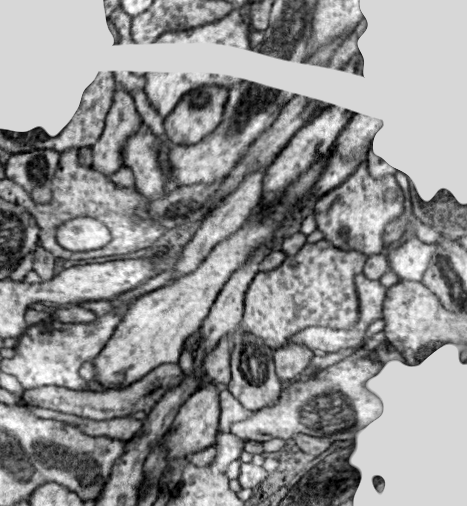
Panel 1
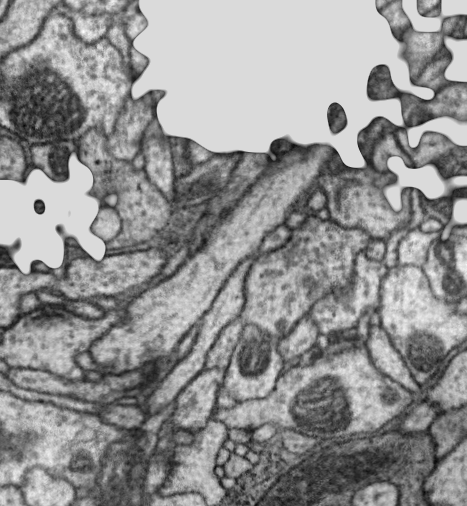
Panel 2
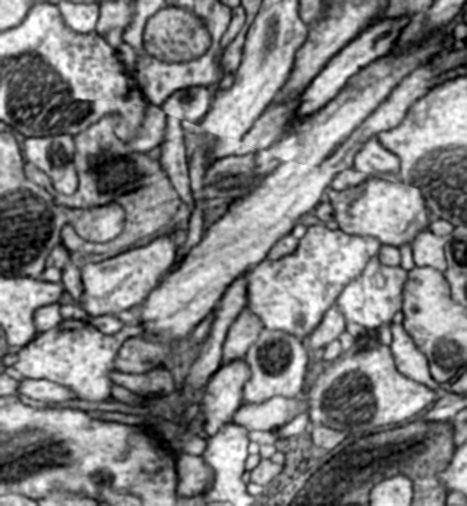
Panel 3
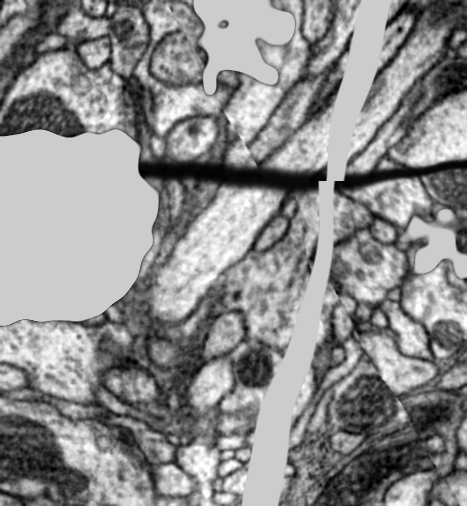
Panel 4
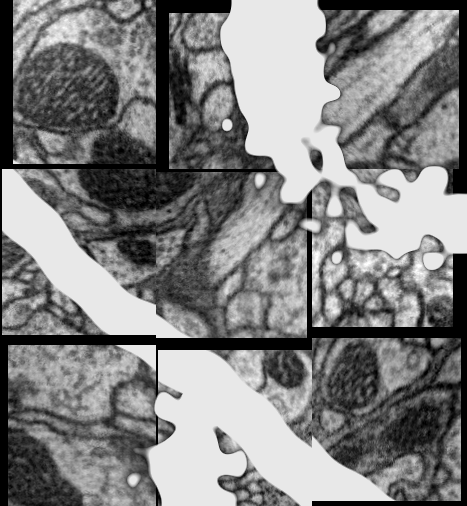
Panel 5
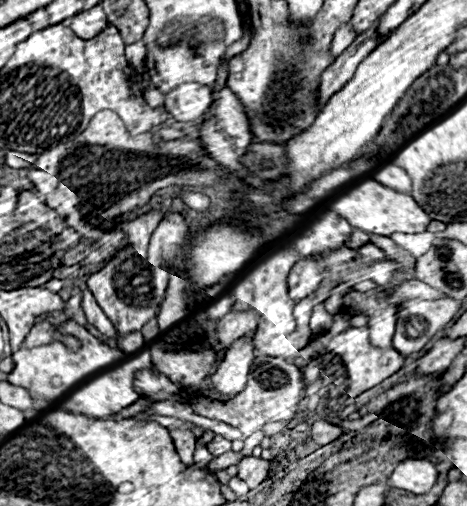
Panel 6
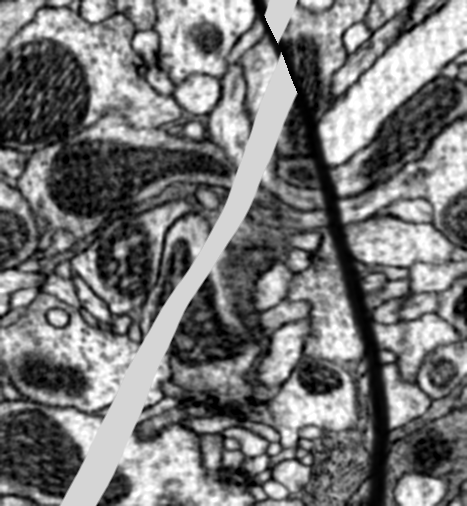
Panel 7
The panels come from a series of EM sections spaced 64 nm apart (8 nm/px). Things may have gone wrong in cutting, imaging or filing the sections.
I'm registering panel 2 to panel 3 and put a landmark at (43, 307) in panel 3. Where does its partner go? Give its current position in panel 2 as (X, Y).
(22, 292)

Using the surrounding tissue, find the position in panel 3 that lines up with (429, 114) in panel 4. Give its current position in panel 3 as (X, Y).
(426, 106)

